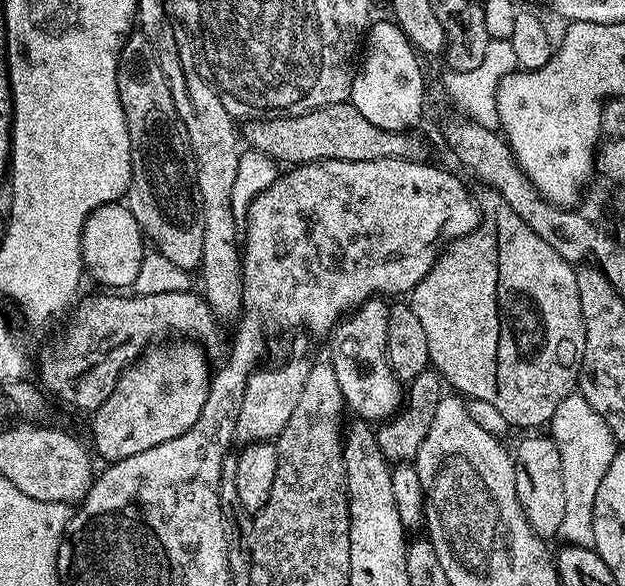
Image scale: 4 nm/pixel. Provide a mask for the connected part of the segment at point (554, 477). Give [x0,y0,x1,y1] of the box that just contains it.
[514,435,565,539]

